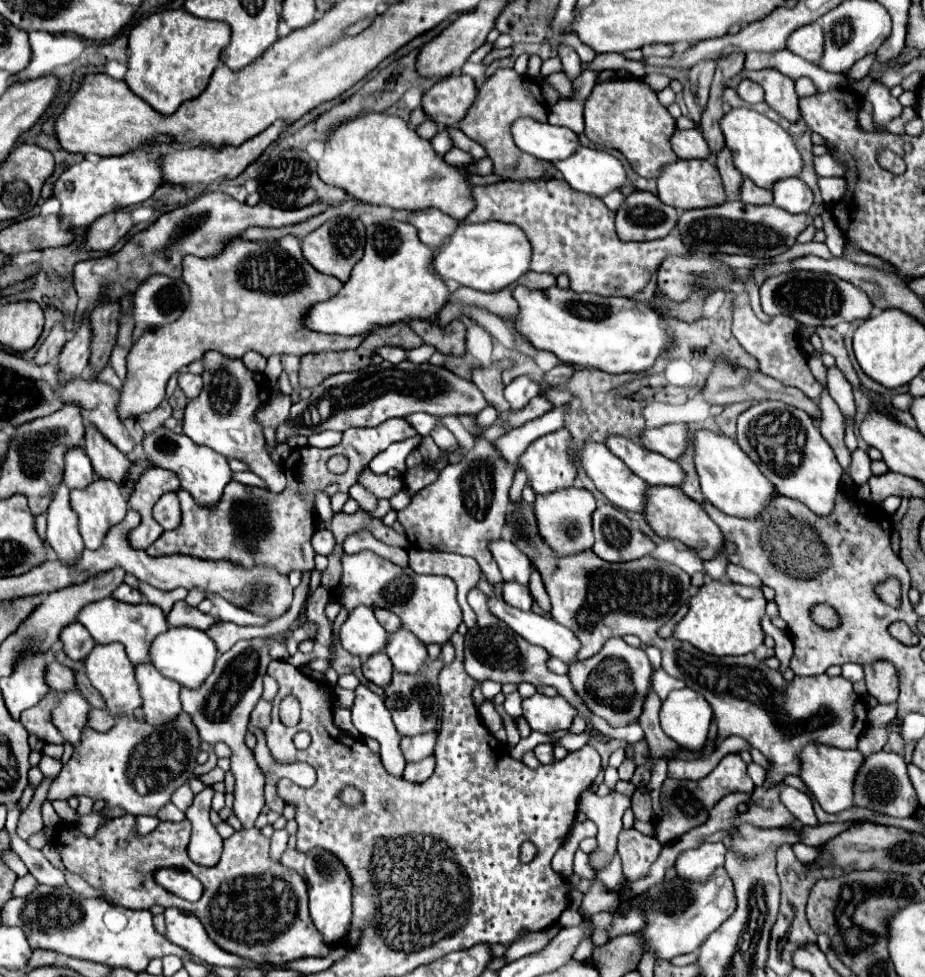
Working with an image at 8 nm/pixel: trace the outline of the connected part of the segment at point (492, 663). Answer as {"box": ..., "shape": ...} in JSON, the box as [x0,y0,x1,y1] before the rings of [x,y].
{"box":[464,588,592,730],"shape":[[[478,588],[470,590],[468,594],[468,604],[472,606],[472,610],[478,616],[478,622],[474,628],[468,630],[466,634],[466,660],[464,660],[464,668],[466,672],[476,680],[476,682],[498,682],[498,684],[520,684],[520,682],[532,682],[534,686],[540,684],[552,684],[558,688],[558,692],[568,700],[568,702],[578,711],[587,717],[586,730],[592,729],[589,718],[592,712],[587,708],[581,698],[577,695],[576,690],[570,686],[570,678],[568,674],[554,674],[546,668],[546,660],[550,658],[548,652],[544,652],[540,646],[532,646],[526,640],[520,640],[520,636],[516,636],[516,632],[512,632],[512,628],[508,628],[508,624],[504,624],[502,620],[498,620],[496,616],[492,616],[490,608],[488,608],[488,596],[484,592],[480,592]]]}

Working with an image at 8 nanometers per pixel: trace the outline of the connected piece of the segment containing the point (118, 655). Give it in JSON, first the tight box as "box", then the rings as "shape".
{"box":[84,644,142,714],"shape":[[[96,644],[90,656],[84,660],[88,678],[92,686],[104,696],[108,712],[110,714],[122,714],[122,712],[132,712],[142,706],[142,696],[138,690],[136,674],[134,674],[134,664],[128,660],[126,650],[122,644]]]}

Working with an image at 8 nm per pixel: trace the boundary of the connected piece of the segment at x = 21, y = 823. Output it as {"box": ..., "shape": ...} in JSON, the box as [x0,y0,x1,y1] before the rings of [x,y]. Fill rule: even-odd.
{"box":[18,778,52,840],"shape":[[[44,778],[44,782],[36,788],[32,802],[30,802],[28,808],[20,814],[20,820],[18,820],[18,836],[24,838],[24,840],[28,840],[32,834],[36,834],[36,832],[40,832],[40,830],[44,828],[42,816],[40,816],[40,806],[42,806],[42,802],[46,800],[48,784],[50,784],[50,782],[52,782],[52,780]]]}

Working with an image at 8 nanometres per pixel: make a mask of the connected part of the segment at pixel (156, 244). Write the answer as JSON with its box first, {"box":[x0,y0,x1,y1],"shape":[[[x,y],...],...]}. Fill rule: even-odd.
{"box":[74,192,328,316],"shape":[[[224,192],[204,194],[186,206],[180,206],[180,208],[174,208],[174,210],[162,214],[154,224],[150,224],[142,232],[134,234],[122,246],[122,250],[102,256],[102,258],[78,262],[74,266],[74,286],[80,296],[76,316],[82,312],[90,312],[104,298],[120,300],[126,292],[134,292],[140,286],[140,280],[146,280],[152,272],[180,278],[182,258],[186,254],[200,256],[200,258],[214,256],[216,252],[220,252],[220,248],[224,248],[224,242],[240,236],[240,232],[246,230],[248,226],[262,226],[262,228],[292,226],[292,224],[300,224],[300,222],[324,212],[326,208],[328,208],[328,204],[312,202],[304,208],[282,210],[282,208],[274,208],[264,202],[258,202],[256,206],[248,206],[248,204],[234,200],[232,196],[228,196]]]}

